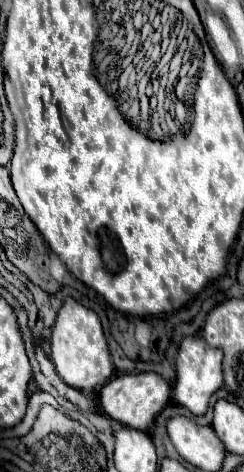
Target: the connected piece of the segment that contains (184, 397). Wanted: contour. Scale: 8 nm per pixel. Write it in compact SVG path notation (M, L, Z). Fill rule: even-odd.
M186 337L178 349L176 357L176 383L174 383L174 399L188 407L192 415L204 415L208 409L208 401L214 391L224 385L222 381L222 351L208 347L202 337Z

